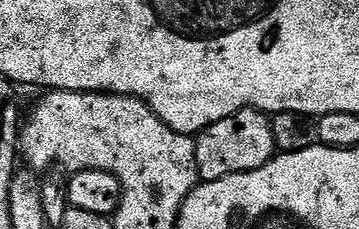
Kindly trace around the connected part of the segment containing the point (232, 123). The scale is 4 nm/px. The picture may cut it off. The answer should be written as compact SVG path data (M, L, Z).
M242 109L213 123L195 137L199 181L216 181L234 173L248 173L276 156L271 117L258 109Z

